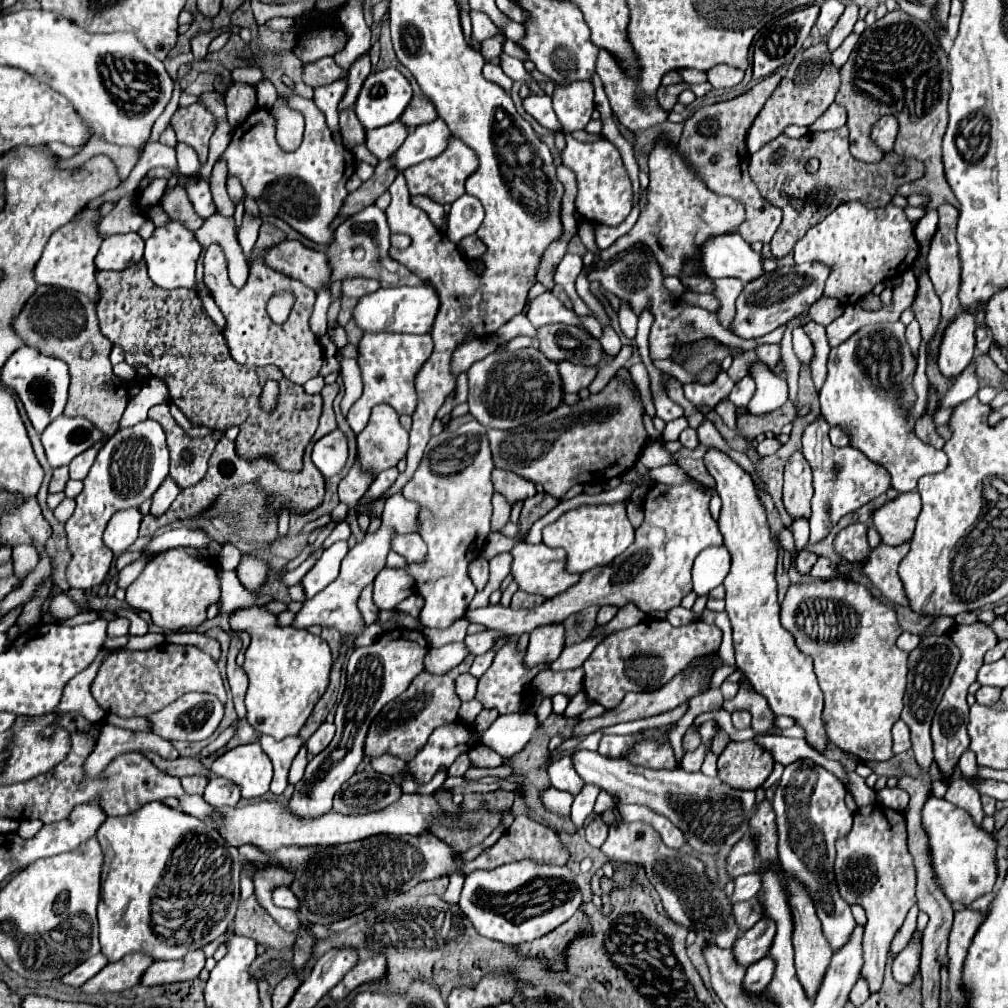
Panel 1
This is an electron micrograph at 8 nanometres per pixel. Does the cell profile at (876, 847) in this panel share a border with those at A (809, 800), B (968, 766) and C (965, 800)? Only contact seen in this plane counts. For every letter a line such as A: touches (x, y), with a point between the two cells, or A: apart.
A: touches (834, 861)
B: apart
C: apart

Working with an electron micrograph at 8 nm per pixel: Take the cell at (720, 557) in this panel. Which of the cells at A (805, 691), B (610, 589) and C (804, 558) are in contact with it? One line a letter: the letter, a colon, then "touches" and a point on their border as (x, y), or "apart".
A: touches (730, 561)
B: touches (696, 557)
C: apart

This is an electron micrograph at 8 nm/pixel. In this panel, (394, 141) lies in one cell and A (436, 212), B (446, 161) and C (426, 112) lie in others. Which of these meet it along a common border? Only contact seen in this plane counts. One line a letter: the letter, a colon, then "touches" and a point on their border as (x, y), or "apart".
A: apart
B: apart
C: touches (404, 124)

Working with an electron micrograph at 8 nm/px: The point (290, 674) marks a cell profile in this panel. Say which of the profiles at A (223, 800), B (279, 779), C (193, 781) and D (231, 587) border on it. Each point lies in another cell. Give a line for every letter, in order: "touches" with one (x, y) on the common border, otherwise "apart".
A: apart
B: touches (281, 738)
C: apart
D: touches (248, 606)

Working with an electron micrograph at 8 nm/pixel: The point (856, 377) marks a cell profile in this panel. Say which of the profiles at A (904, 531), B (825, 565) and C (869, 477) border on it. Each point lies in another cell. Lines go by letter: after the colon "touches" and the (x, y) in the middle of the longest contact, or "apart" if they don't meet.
A: touches (907, 492)
B: apart
C: touches (872, 461)

